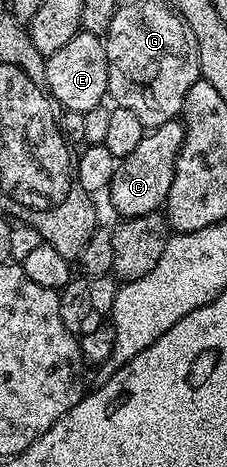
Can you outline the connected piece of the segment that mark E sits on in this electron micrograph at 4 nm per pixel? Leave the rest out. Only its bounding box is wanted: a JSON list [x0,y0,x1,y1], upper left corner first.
[45,30,108,113]

